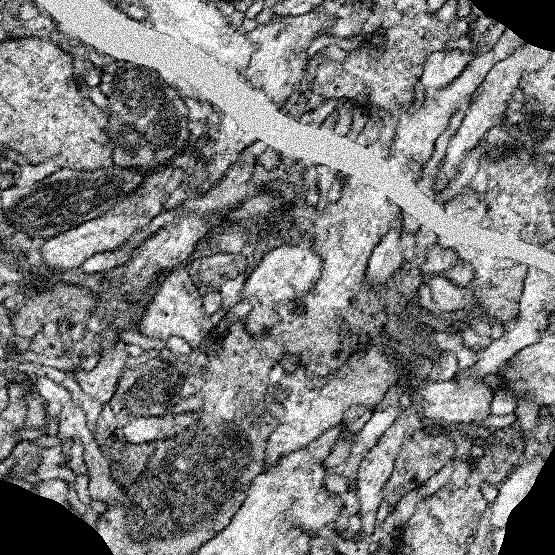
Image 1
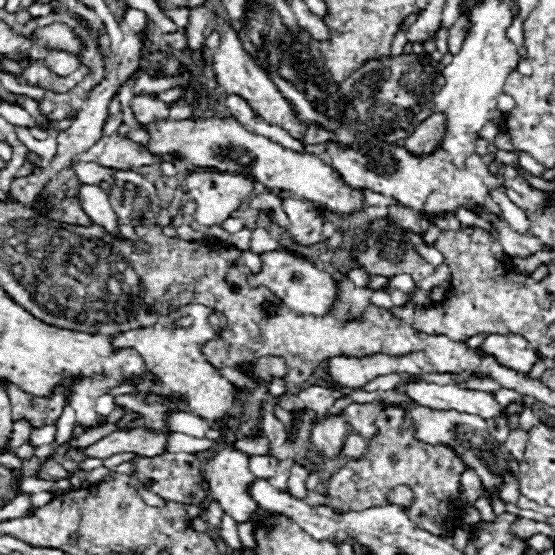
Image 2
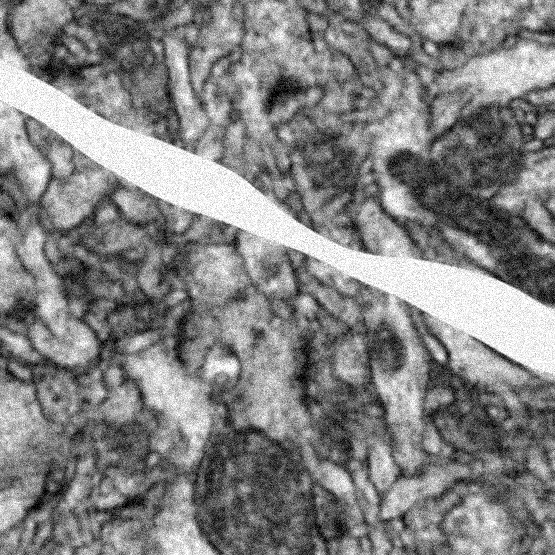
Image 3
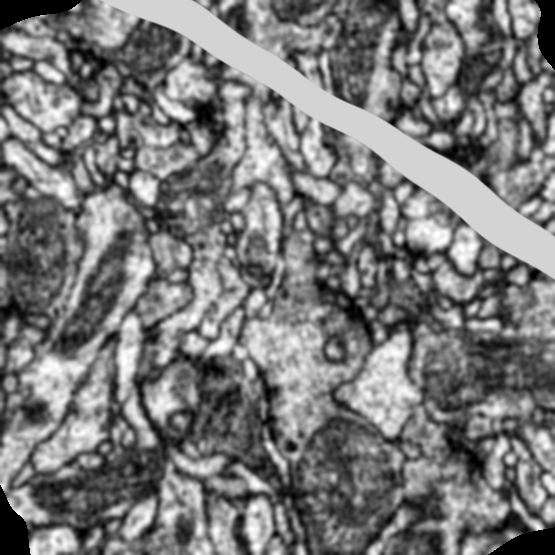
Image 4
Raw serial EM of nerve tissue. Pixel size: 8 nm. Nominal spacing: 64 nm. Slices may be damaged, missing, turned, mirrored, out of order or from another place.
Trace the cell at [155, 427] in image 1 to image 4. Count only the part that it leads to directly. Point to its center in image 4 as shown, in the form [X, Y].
[258, 531]

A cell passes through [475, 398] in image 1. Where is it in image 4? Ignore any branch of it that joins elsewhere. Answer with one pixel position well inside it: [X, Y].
[450, 282]

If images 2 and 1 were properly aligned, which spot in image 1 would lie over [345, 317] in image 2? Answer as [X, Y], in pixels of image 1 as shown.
[334, 238]

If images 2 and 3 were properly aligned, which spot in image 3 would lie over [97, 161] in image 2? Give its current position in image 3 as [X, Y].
[375, 478]

